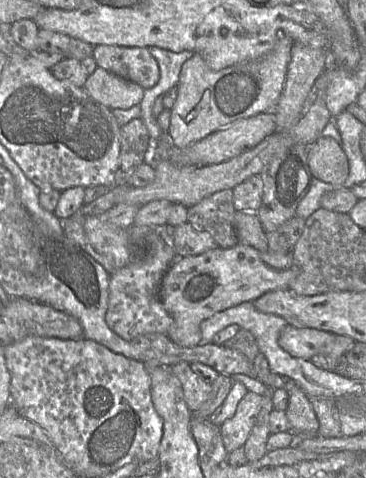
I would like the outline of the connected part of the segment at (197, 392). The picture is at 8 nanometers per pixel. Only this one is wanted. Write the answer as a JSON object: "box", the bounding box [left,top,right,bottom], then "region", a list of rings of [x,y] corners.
{"box":[170,362,212,412],"region":[[[179,362],[170,367],[171,372],[181,383],[184,400],[189,410],[197,412],[208,399],[212,384],[204,382],[191,369],[187,362]]]}

